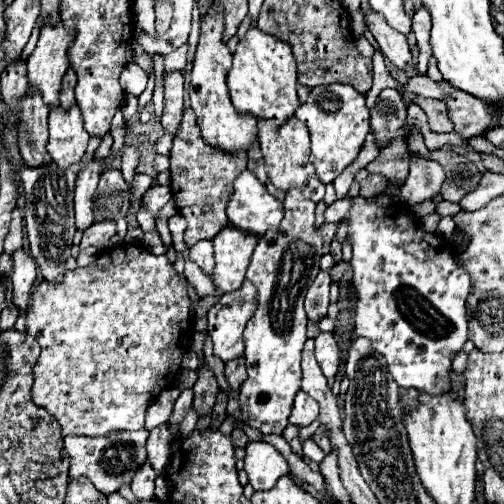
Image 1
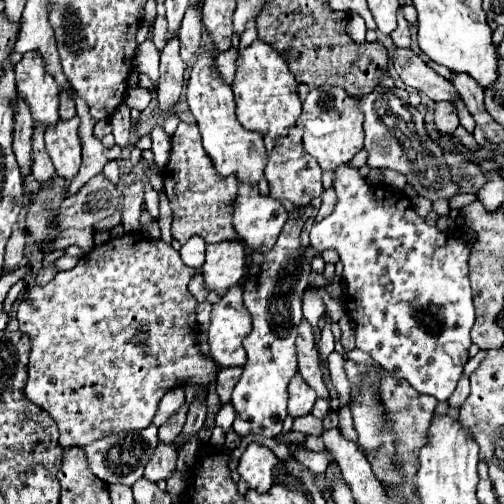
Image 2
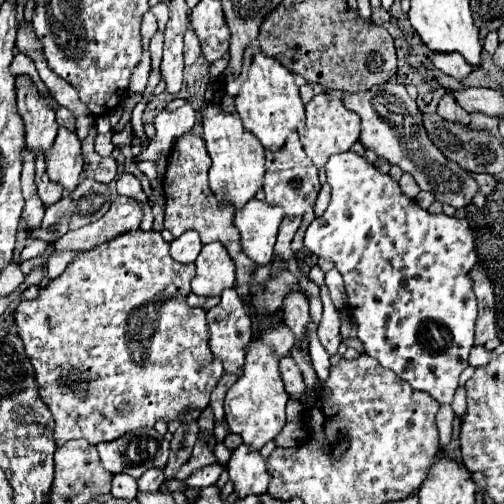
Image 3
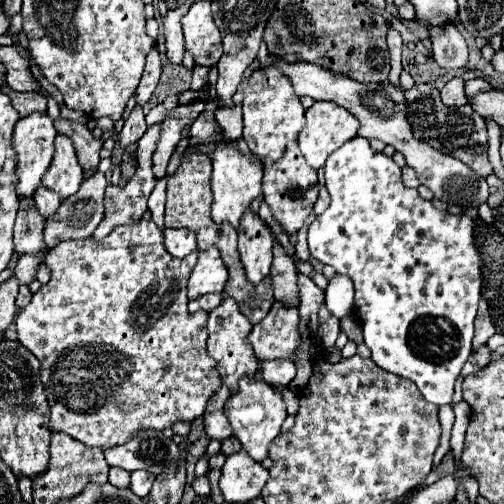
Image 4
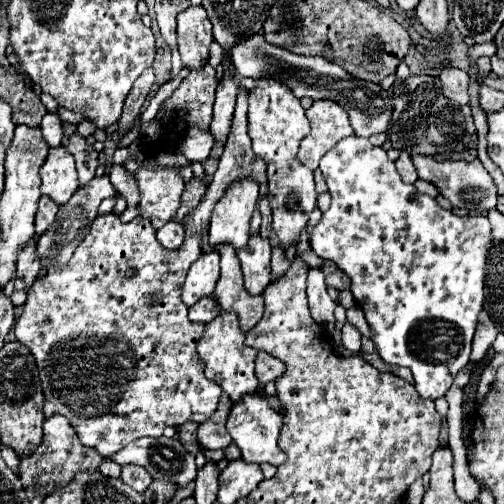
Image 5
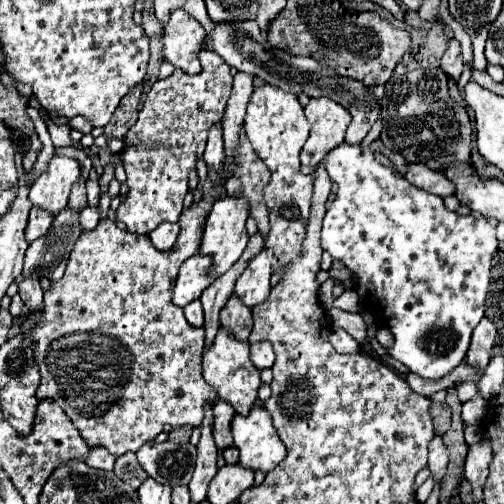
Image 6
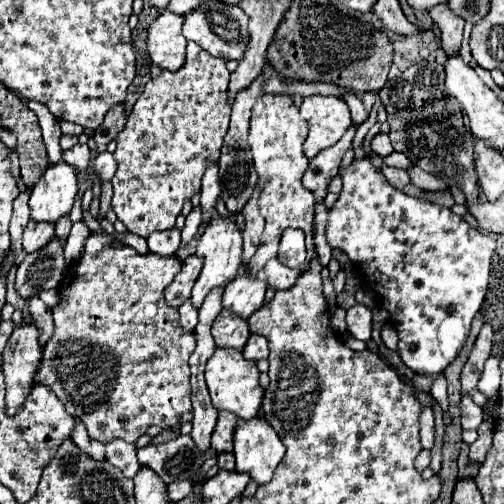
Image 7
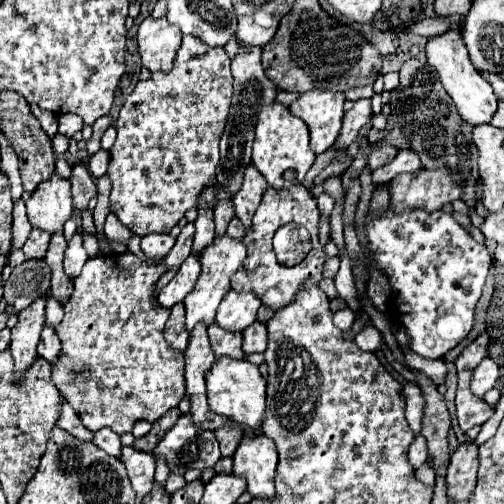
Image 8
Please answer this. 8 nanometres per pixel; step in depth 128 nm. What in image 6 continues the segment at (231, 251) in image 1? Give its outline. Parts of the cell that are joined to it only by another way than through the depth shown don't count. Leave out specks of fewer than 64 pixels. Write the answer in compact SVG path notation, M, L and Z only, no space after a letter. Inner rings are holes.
M196 254L188 258L180 268L172 302L176 302L178 306L186 306L192 300L200 298L200 294L214 282L214 278L210 276L210 268L212 268L212 256Z

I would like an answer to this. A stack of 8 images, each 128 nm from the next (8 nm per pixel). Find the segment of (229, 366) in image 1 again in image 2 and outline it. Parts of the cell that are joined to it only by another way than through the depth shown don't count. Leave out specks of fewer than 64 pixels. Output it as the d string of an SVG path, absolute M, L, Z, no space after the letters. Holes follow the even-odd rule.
M234 366L234 368L220 368L220 372L218 372L218 388L216 388L216 392L218 392L222 404L230 402L232 390L234 390L236 382L240 380L240 376L242 376L242 368L240 368L240 366L238 366L238 368L236 368L236 366Z

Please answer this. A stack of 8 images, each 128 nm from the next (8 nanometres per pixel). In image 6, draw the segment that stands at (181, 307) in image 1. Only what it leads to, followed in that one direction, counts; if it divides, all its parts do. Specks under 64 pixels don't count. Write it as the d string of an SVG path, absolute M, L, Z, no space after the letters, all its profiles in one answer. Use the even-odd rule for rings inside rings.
M238 72L234 76L234 88L232 88L232 96L228 100L228 106L226 106L226 112L222 116L222 128L224 128L224 160L222 160L222 170L218 172L218 186L214 186L210 190L210 194L202 196L198 202L192 202L190 208L184 208L182 214L180 214L180 236L176 240L176 244L166 250L166 252L160 252L152 246L150 242L150 236L148 234L134 234L134 232L128 232L128 230L122 230L116 222L112 222L110 218L106 220L100 220L98 226L90 232L84 232L80 236L80 240L76 242L72 254L70 254L70 260L68 260L68 266L66 266L66 274L62 280L58 282L52 282L50 284L50 290L44 292L44 304L42 304L42 310L40 312L30 312L28 318L24 320L22 324L22 338L24 338L24 344L32 344L34 348L34 354L36 354L36 364L40 368L40 376L42 376L42 382L40 382L40 388L36 392L36 398L38 400L54 400L58 402L58 406L68 414L68 418L74 422L74 426L78 428L80 436L86 440L88 446L104 446L110 454L114 456L120 456L124 452L136 452L142 444L154 440L162 428L166 424L170 426L200 426L202 424L202 418L204 418L204 408L208 404L214 404L216 402L216 390L210 388L210 384L206 384L206 380L202 380L202 372L200 372L200 356L202 356L202 350L204 350L204 328L194 328L186 322L184 318L184 310L180 306L176 306L172 302L172 288L174 288L174 282L176 282L176 276L178 276L178 270L182 266L184 260L188 260L190 256L198 254L200 250L200 244L202 244L202 234L204 234L204 226L206 226L206 216L210 214L212 210L212 204L218 200L218 194L220 194L220 188L226 186L226 180L233 175L235 170L235 158L236 148L240 146L240 132L242 132L242 124L244 124L244 118L246 118L246 106L248 106L248 100L250 100L250 94L252 94L252 80L254 76L248 76L244 72Z

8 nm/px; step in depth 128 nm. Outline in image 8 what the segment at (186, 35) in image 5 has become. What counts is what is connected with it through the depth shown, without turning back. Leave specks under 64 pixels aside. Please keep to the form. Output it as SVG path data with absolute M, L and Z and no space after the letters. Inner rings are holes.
M148 16L138 28L138 48L144 68L150 72L172 70L180 40L182 32L176 28L176 24L168 24L166 18L154 20Z

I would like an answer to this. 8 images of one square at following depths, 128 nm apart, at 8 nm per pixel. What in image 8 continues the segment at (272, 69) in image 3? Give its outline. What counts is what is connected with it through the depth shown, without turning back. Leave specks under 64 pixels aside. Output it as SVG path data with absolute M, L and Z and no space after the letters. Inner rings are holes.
M272 102L260 108L254 130L252 164L272 188L288 188L300 184L314 160L316 154L308 148L308 126L304 124L304 120L290 114L290 110L280 102Z

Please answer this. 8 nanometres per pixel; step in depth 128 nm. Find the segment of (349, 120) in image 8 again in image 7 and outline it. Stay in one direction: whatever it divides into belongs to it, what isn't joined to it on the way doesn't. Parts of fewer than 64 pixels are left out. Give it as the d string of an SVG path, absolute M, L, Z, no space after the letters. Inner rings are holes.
M350 126L348 132L332 148L326 148L324 152L320 152L320 156L310 160L310 164L308 164L306 172L304 172L302 184L304 184L306 190L310 190L314 194L316 202L322 202L326 198L328 184L338 174L342 156L350 148L354 134L356 134L356 128Z

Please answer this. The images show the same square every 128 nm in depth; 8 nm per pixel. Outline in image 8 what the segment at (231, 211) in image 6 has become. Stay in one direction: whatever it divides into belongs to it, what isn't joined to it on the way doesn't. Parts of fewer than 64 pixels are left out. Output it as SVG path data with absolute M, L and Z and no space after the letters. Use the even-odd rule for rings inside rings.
M228 234L216 236L210 246L206 246L206 248L200 250L198 260L202 264L202 274L200 274L194 290L184 298L184 306L186 306L186 328L188 328L188 332L192 332L192 328L198 322L204 322L206 326L210 326L214 322L216 308L222 302L222 298L226 296L226 292L230 290L230 278L242 266L244 258L246 258L246 246L242 244L242 240L230 238Z

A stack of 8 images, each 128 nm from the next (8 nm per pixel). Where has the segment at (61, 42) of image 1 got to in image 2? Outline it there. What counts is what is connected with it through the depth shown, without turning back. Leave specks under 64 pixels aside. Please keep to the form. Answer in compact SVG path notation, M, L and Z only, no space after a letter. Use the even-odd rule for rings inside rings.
M26 52L24 58L16 64L16 88L26 98L34 122L42 122L46 128L56 124L58 118L58 94L60 88L52 74L44 66L40 52Z

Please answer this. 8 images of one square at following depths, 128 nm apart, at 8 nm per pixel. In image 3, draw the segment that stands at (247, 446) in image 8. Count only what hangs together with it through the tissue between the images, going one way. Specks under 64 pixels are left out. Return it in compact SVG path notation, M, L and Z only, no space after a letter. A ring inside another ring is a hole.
M254 310L258 318L258 334L252 338L252 344L248 346L246 352L246 364L242 376L236 380L236 384L228 390L224 408L226 408L226 422L230 432L236 432L242 436L244 444L250 446L252 450L260 450L266 442L274 440L280 430L286 424L286 402L288 394L284 390L284 382L280 378L280 356L276 356L272 346L266 346L262 342L262 334L268 328L274 328L276 324L284 322L282 312L266 312L266 310Z

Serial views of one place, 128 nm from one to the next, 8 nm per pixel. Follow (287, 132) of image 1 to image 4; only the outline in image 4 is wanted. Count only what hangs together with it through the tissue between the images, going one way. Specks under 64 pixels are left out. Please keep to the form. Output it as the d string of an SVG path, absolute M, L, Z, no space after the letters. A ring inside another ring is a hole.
M297 141L292 142L280 160L264 160L264 178L262 178L264 202L270 206L274 218L282 224L288 234L294 234L304 226L304 220L312 214L314 202L318 198L318 176L312 166L306 164Z

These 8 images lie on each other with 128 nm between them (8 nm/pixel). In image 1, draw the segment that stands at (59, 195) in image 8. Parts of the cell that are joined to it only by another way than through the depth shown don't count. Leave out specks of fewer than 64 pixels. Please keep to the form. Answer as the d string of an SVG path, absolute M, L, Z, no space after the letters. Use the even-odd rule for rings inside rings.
M60 106L50 110L50 138L48 154L58 164L58 168L68 168L78 164L88 146L88 132L84 132L80 110L76 106L64 110Z

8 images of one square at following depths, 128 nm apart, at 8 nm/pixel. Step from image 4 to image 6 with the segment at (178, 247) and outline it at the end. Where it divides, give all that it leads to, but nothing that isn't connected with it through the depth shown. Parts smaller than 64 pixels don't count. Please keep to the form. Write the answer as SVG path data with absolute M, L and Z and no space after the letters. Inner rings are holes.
M160 224L154 232L150 232L150 240L152 244L158 248L158 250L168 250L172 248L172 244L176 242L176 236L178 236L178 224Z

